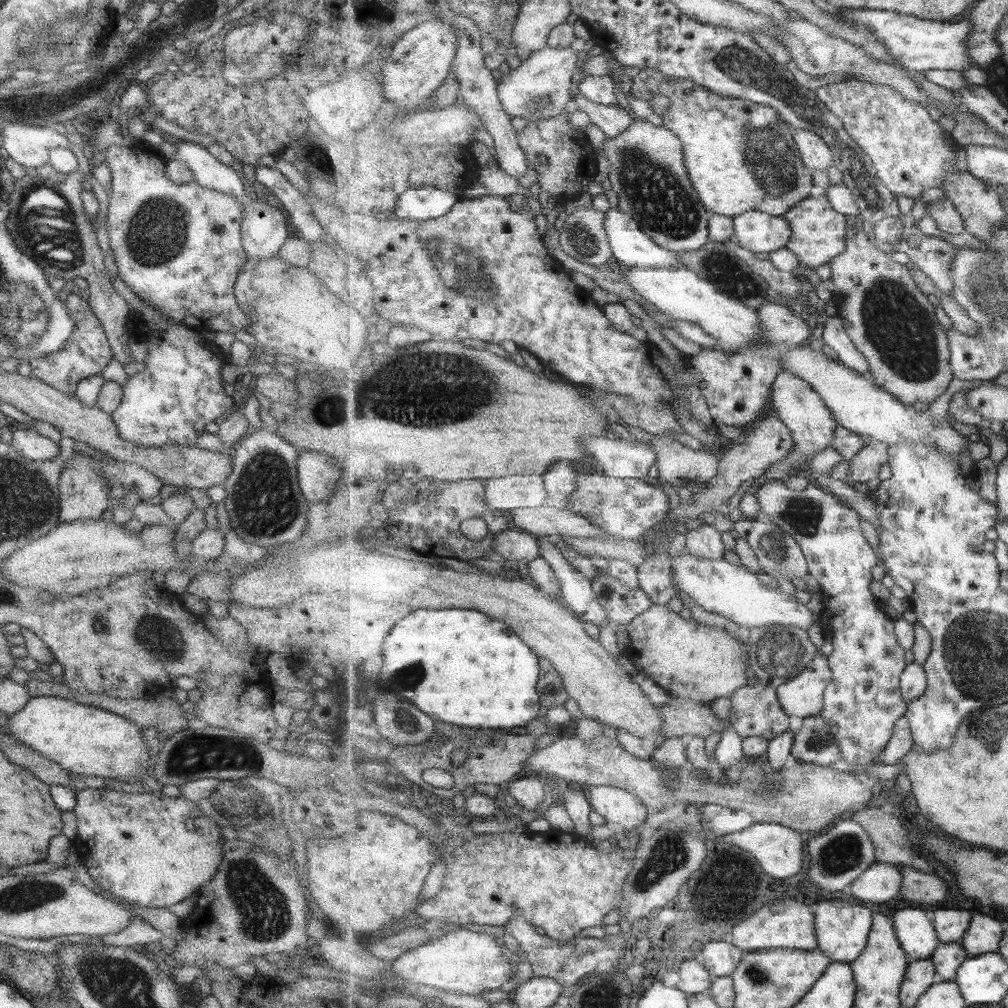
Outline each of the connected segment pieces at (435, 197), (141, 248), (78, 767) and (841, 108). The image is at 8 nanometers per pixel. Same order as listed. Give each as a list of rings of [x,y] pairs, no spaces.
[[[431,185],[411,189],[401,197],[396,217],[419,222],[438,219],[450,214],[462,198]]]
[[[112,145],[106,147],[104,151],[105,164],[112,172],[112,189],[108,193],[109,208],[107,209],[108,221],[106,224],[107,233],[110,237],[110,247],[114,252],[114,259],[118,265],[118,272],[121,279],[131,288],[131,290],[140,298],[140,300],[148,301],[170,316],[177,322],[186,324],[192,328],[197,334],[201,331],[214,331],[237,333],[247,331],[247,328],[252,325],[252,322],[245,316],[241,310],[238,301],[234,294],[235,282],[238,278],[238,273],[242,270],[242,266],[247,262],[248,258],[243,248],[241,228],[242,220],[244,219],[242,206],[232,196],[224,195],[222,192],[203,188],[195,181],[187,184],[173,184],[166,173],[166,164],[162,156],[162,152],[154,152],[153,147],[143,147],[142,152],[138,152],[138,146],[118,146]]]
[[[43,695],[32,697],[24,708],[20,708],[18,712],[10,714],[9,717],[12,737],[60,764],[69,773],[74,772],[82,777],[103,776],[105,779],[132,776],[141,786],[149,786],[150,791],[162,791],[163,784],[154,775],[151,775],[153,765],[150,761],[150,749],[146,747],[146,742],[142,738],[144,730],[125,716],[108,712],[102,708],[76,703],[64,697]]]
[[[858,78],[824,85],[817,90],[817,93],[845,122],[846,128],[858,140],[860,146],[872,156],[881,180],[896,196],[915,199],[921,198],[922,194],[931,188],[944,188],[949,176],[948,168],[956,166],[960,160],[959,144],[951,134],[944,131],[938,121],[930,116],[930,110],[922,103],[904,97],[898,89],[890,85],[862,81]]]

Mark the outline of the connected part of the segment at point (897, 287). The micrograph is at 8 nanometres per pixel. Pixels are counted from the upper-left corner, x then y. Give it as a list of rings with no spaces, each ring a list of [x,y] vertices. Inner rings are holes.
[[[857,224],[857,227],[850,229],[848,251],[844,255],[838,256],[837,259],[834,259],[831,263],[833,270],[832,279],[835,284],[833,300],[839,309],[838,316],[845,321],[845,328],[850,333],[856,346],[868,357],[868,361],[870,361],[870,365],[872,365],[872,378],[874,378],[874,381],[876,381],[878,385],[882,385],[884,389],[888,389],[890,393],[894,393],[898,399],[904,401],[904,403],[910,407],[913,407],[914,404],[918,404],[920,401],[928,402],[932,405],[936,399],[940,399],[942,395],[945,395],[946,392],[950,390],[952,382],[956,380],[955,370],[952,364],[952,342],[948,336],[948,331],[940,324],[940,320],[938,320],[938,314],[936,314],[937,306],[928,300],[928,295],[918,286],[917,280],[913,275],[912,265],[896,262],[896,260],[892,258],[891,249],[884,248],[877,242],[874,242],[872,237],[860,227],[861,226]]]

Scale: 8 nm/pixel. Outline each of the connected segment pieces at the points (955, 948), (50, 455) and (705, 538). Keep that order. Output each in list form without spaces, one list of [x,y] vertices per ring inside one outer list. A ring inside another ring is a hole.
[[[942,943],[932,958],[938,970],[937,982],[956,981],[960,968],[969,958],[970,954],[962,943]]]
[[[14,428],[12,432],[11,445],[18,451],[20,456],[27,460],[34,462],[53,460],[59,453],[59,443],[39,435],[32,428]]]
[[[707,523],[687,534],[687,548],[704,561],[706,559],[710,559],[710,561],[724,559],[727,551],[722,532]]]

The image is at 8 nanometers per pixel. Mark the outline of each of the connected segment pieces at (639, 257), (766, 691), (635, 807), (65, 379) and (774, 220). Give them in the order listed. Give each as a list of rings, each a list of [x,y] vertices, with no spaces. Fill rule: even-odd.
[[[619,207],[607,213],[606,229],[615,259],[628,267],[684,267],[677,252],[656,243],[654,238],[641,228],[640,222]]]
[[[761,682],[747,685],[731,701],[730,720],[742,737],[764,736],[773,741],[790,731],[790,716],[773,686]]]
[[[593,786],[589,788],[591,804],[607,822],[620,830],[641,827],[651,811],[646,804],[631,792],[615,786]]]
[[[74,291],[68,295],[65,304],[76,329],[58,352],[51,352],[38,360],[29,361],[30,376],[48,383],[66,395],[74,395],[78,382],[92,375],[100,375],[112,360],[113,354],[101,321],[92,313],[89,301],[83,300],[77,291]]]
[[[758,210],[736,217],[735,228],[739,243],[758,254],[772,254],[787,248],[794,236],[794,230],[785,217]]]

